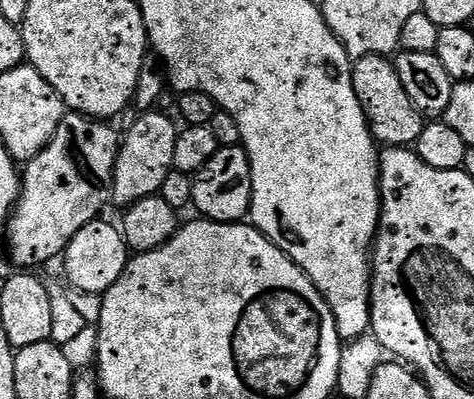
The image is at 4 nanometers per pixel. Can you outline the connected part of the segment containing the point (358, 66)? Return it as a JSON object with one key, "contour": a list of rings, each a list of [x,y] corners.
{"contour":[[[368,55],[356,60],[353,64],[353,84],[355,97],[359,97],[359,105],[363,105],[374,140],[385,147],[412,148],[419,133],[423,133],[427,119],[415,101],[407,97],[407,89],[403,89],[403,81],[399,81],[396,62],[384,55]]]}

